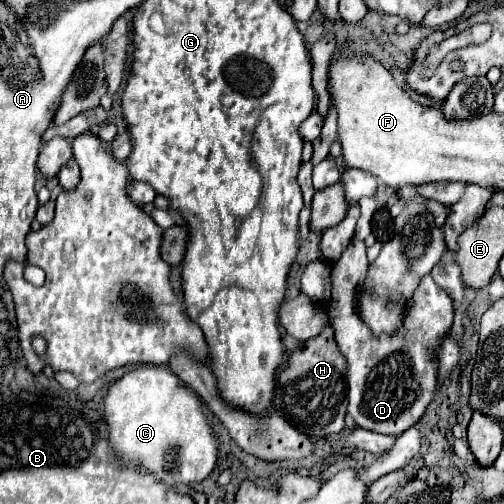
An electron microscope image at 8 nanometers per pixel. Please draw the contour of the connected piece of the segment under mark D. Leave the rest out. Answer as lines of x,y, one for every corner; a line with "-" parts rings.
352,240
348,250
332,266
334,288
329,303
329,316
335,340
342,356
348,360
348,414
360,428
400,436
414,426
426,412
436,392
436,366
432,364
432,348
436,340
446,336
454,322
452,298
436,286
432,276
424,276
406,306
404,328
396,336
372,336
368,326
358,320
356,296
368,272
366,246

